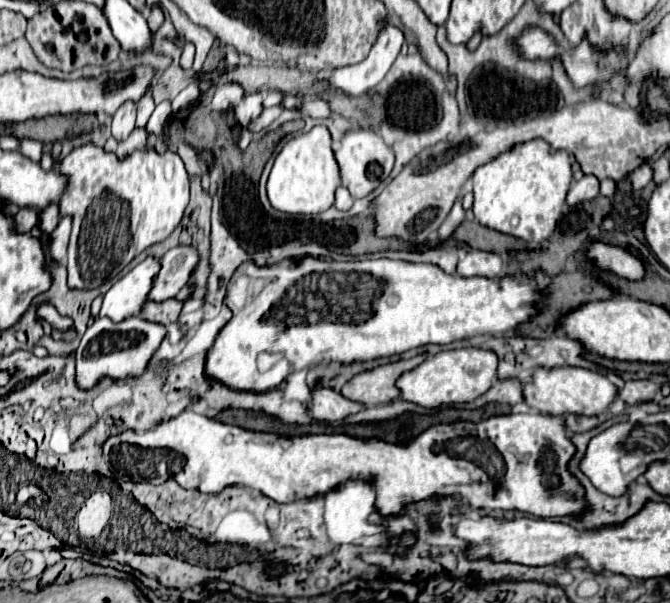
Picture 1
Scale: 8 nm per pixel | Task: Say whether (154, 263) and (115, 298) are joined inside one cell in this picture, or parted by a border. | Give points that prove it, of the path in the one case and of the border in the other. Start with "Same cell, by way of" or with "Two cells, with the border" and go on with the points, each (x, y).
Same cell, by way of (139, 286)

